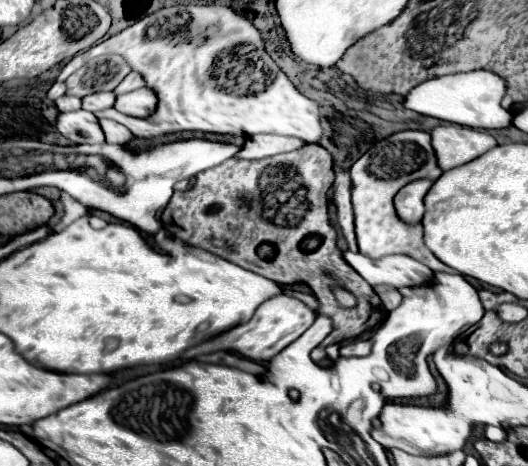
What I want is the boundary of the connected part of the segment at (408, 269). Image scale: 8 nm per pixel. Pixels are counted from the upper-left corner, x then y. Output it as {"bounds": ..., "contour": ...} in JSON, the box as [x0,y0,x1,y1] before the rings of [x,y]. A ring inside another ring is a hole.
{"bounds":[342,253,430,289],"contour":[[[342,253],[346,263],[352,263],[354,271],[372,287],[390,285],[394,289],[402,287],[418,287],[430,283],[430,269],[420,261],[406,255],[388,255],[382,259],[368,259],[362,253]]]}

